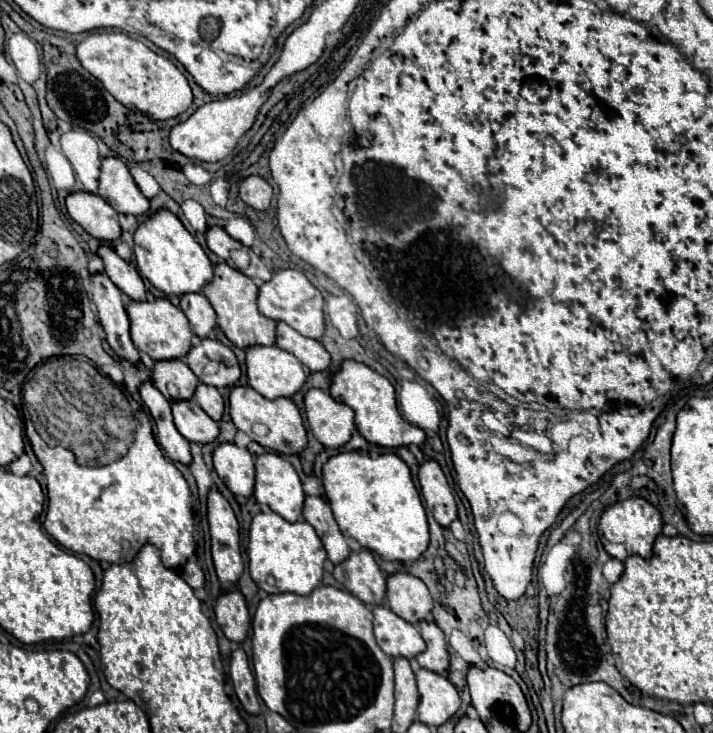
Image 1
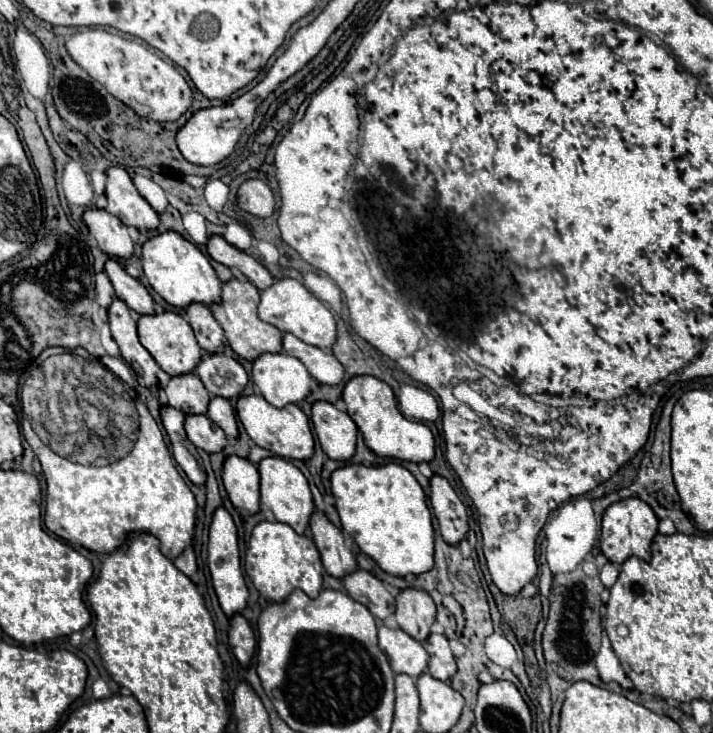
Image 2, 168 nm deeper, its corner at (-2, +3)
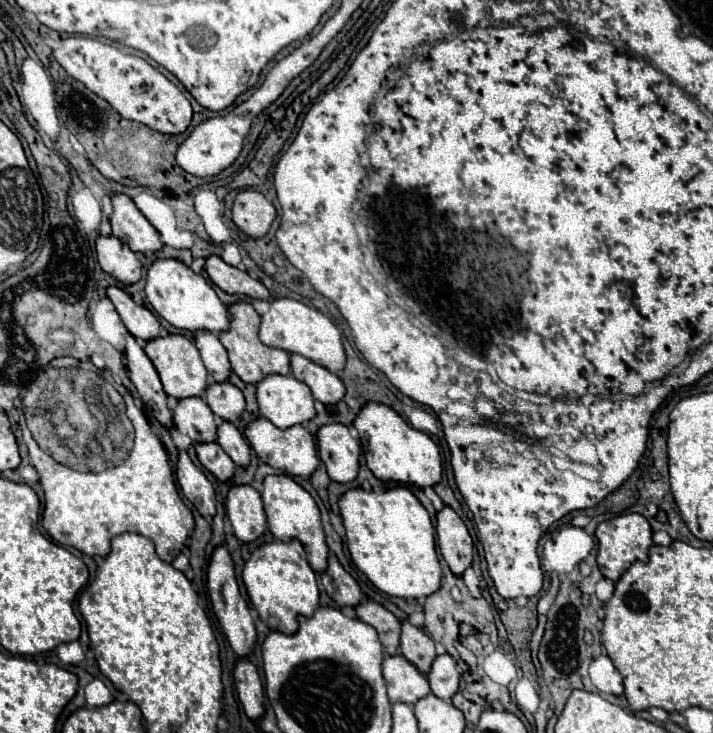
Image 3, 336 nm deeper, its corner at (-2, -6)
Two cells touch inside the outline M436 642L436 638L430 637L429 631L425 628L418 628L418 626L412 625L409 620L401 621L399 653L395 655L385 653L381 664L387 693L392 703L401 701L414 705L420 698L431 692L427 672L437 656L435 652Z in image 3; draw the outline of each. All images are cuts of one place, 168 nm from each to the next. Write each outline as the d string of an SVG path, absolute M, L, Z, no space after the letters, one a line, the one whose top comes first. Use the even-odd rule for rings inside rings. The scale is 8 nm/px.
M409 620L401 621L399 653L412 662L420 672L427 675L434 658L436 638L430 637L425 628L412 625Z
M385 653L381 667L387 693L392 703L401 701L414 705L420 698L431 692L427 675L420 672L402 654Z

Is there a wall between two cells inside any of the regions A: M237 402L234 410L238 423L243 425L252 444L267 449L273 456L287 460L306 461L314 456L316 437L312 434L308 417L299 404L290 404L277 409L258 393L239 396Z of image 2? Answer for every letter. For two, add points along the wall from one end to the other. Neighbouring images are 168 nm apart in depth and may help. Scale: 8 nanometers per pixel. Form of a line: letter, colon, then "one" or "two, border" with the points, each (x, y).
A: one

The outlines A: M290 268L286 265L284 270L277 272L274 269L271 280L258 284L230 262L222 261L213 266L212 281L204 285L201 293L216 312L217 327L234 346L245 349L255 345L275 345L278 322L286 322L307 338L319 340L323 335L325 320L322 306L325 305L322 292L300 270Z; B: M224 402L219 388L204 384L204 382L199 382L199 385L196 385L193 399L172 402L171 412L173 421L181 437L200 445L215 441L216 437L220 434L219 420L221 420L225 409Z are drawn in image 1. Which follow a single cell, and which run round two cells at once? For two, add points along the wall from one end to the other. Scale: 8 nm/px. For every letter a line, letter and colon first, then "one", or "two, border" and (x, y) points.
A: two, border (259, 284), (256, 297), (257, 308), (264, 315), (271, 317), (277, 322)
B: two, border (193, 398), (209, 417), (218, 422)

